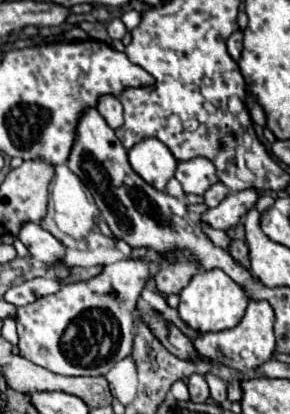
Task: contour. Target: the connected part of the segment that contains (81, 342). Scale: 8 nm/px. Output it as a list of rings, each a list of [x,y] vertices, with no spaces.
[[[124,258],[124,260],[118,260],[114,264],[106,264],[102,268],[102,272],[96,274],[94,278],[90,278],[90,280],[62,284],[56,294],[42,296],[42,298],[38,298],[32,304],[16,308],[16,326],[18,326],[18,338],[20,338],[18,340],[20,356],[26,358],[26,360],[30,360],[36,366],[42,366],[42,368],[46,368],[46,370],[50,370],[54,374],[62,374],[62,376],[104,376],[104,374],[108,374],[110,368],[116,362],[120,362],[120,360],[124,360],[124,358],[128,358],[132,354],[132,344],[134,344],[134,334],[132,334],[132,330],[134,330],[134,312],[136,312],[136,304],[138,304],[140,292],[144,290],[144,284],[146,284],[148,278],[150,278],[150,260],[146,260],[146,258]]]

